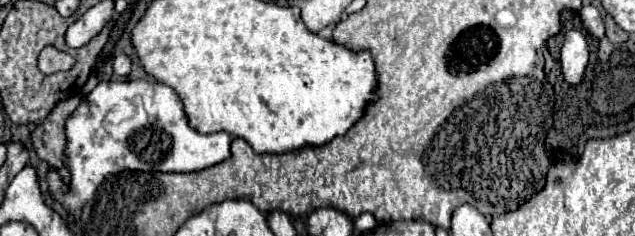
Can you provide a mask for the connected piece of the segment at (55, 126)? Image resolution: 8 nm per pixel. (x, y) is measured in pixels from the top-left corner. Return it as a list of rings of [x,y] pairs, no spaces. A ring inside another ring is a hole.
[[[74,95],[72,99],[66,99],[64,103],[58,103],[54,107],[54,111],[36,125],[34,133],[32,133],[32,141],[34,141],[34,149],[38,153],[40,159],[44,159],[46,163],[50,163],[52,167],[56,167],[56,171],[60,173],[62,181],[66,185],[70,185],[70,171],[66,167],[66,119],[76,111],[76,107],[80,105],[80,97]]]

